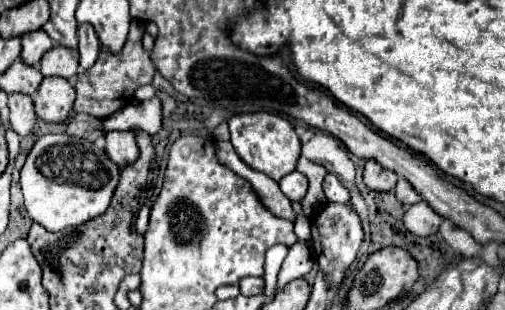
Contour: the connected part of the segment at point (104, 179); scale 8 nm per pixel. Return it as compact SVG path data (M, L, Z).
M46 134L38 138L20 170L26 212L34 222L50 232L80 226L102 216L110 206L118 182L120 168L108 158L104 140L88 142L70 134Z

